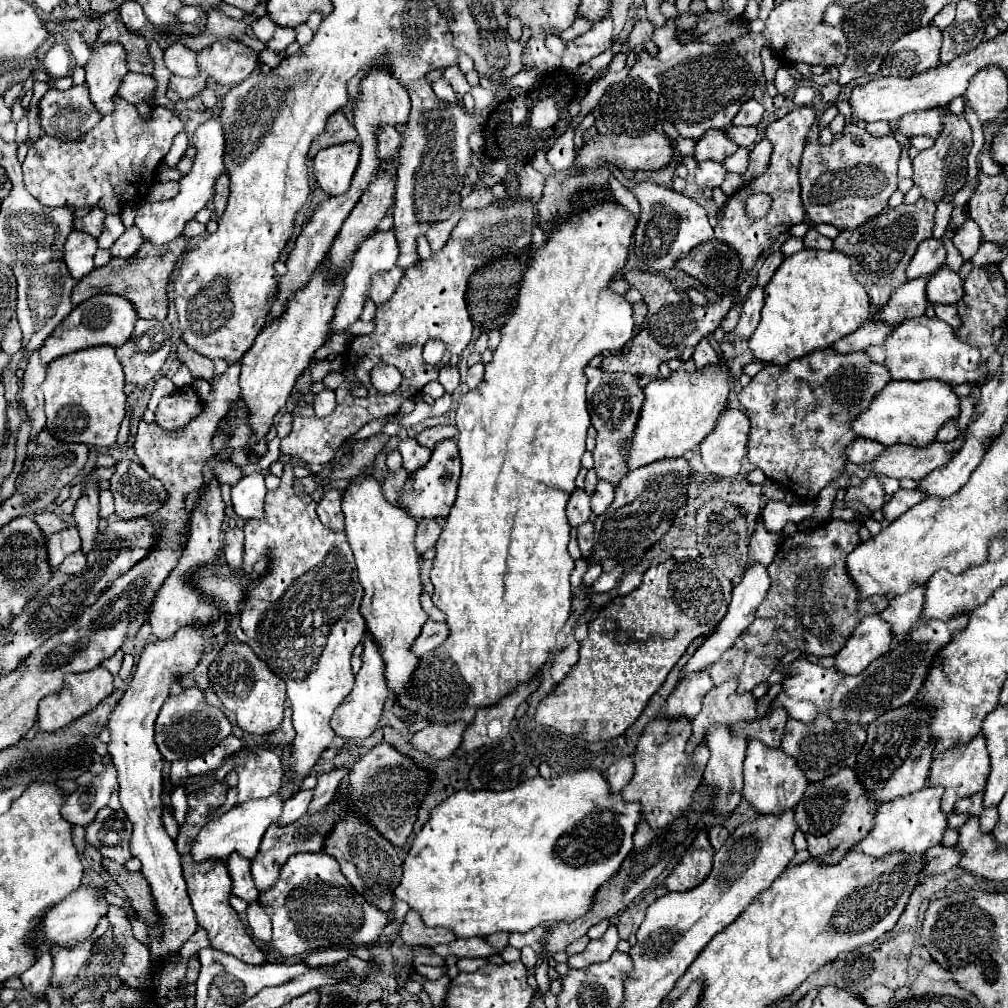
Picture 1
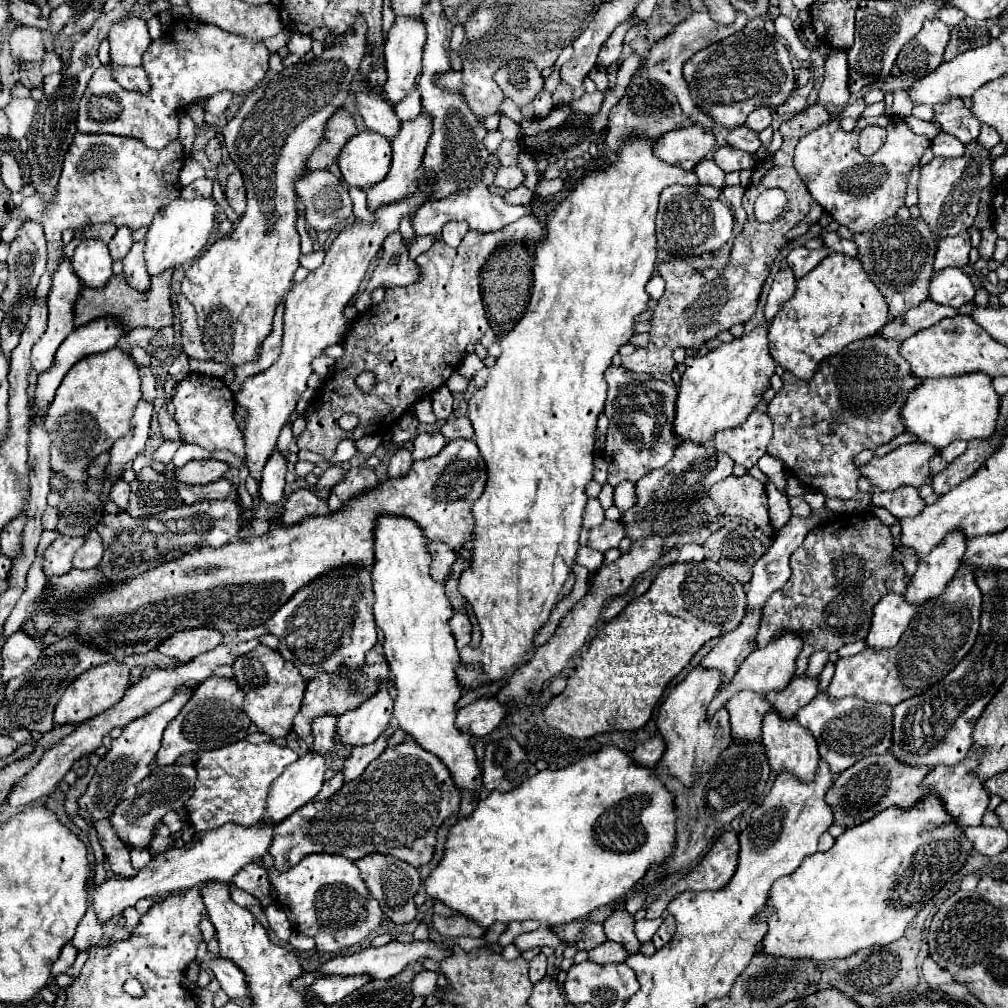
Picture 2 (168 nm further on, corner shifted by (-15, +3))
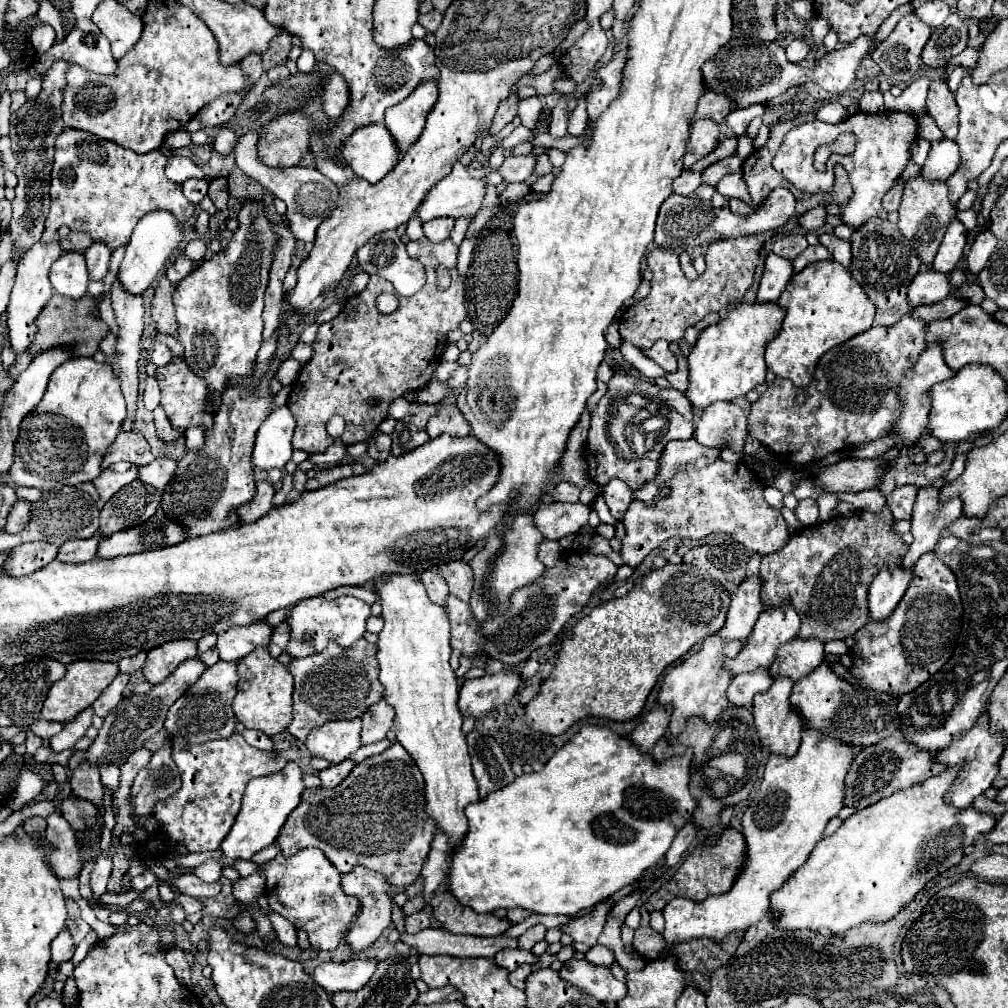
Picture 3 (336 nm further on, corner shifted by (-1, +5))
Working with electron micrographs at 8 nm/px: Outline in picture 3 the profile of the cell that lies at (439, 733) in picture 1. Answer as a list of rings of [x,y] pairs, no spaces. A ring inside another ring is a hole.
[[[497,672],[497,674],[485,674],[481,678],[465,680],[459,690],[459,712],[463,718],[481,718],[495,710],[501,704],[507,704],[517,688],[521,684],[521,678],[517,672]]]

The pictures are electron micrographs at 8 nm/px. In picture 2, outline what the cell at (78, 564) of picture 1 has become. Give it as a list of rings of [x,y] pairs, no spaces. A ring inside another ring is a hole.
[[[93,530],[85,538],[85,544],[75,552],[73,568],[79,568],[79,570],[95,568],[101,562],[101,558],[103,558],[103,542],[101,542],[99,534]]]

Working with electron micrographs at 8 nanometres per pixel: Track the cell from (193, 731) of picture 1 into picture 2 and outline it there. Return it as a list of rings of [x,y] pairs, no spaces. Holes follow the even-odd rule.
[[[211,676],[197,686],[191,700],[183,706],[183,710],[165,728],[163,744],[155,756],[155,762],[157,762],[157,766],[167,766],[167,764],[173,764],[185,752],[213,750],[213,748],[221,748],[221,746],[239,742],[247,736],[249,724],[251,724],[251,720],[247,718],[247,714],[243,710],[243,690],[235,682],[235,678]]]

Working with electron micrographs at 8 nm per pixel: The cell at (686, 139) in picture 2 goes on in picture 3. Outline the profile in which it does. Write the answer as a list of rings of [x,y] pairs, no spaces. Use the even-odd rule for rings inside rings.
[[[697,120],[691,124],[687,150],[683,156],[683,170],[689,170],[699,158],[709,154],[719,142],[719,124],[711,120]]]

